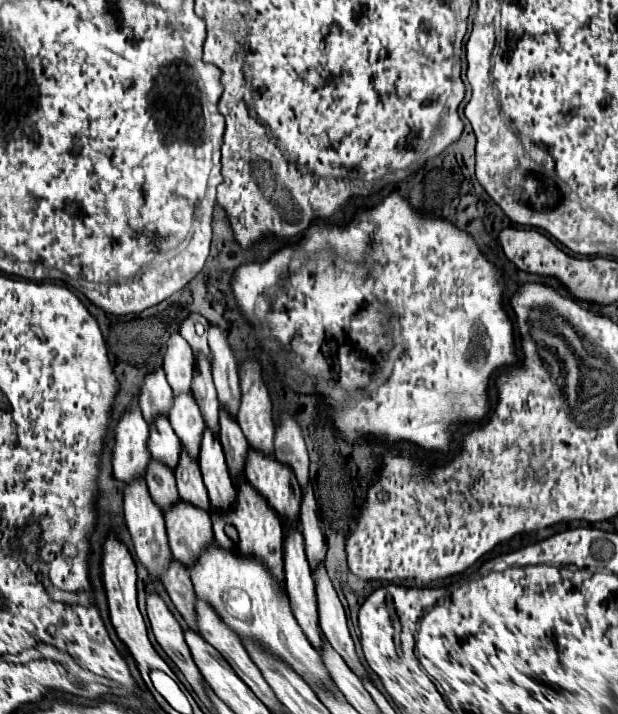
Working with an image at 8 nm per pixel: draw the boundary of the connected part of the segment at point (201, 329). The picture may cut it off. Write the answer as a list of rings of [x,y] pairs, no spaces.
[[[189,314],[181,324],[181,336],[191,346],[193,356],[197,358],[199,354],[205,354],[211,362],[211,350],[207,344],[207,330],[209,330],[209,322],[199,314]]]

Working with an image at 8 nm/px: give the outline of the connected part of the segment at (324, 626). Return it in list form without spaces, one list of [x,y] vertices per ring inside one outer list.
[[[319,566],[313,574],[315,578],[315,590],[317,590],[317,602],[319,602],[319,626],[323,634],[327,636],[331,648],[345,660],[347,668],[357,674],[363,680],[371,680],[365,666],[361,664],[359,656],[355,654],[355,646],[347,628],[345,610],[337,598],[337,592],[325,572],[323,566]]]

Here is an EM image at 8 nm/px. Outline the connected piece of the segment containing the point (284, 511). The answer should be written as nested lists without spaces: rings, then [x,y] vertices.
[[[251,450],[245,476],[247,482],[259,490],[259,496],[271,504],[283,526],[295,526],[299,522],[303,494],[295,476],[291,476],[291,470],[285,464]]]

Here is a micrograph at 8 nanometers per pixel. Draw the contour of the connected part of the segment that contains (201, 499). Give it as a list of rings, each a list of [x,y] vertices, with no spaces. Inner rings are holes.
[[[181,452],[181,462],[175,472],[175,478],[177,478],[179,496],[183,502],[197,506],[201,510],[209,510],[209,496],[207,496],[207,488],[201,480],[201,470],[199,470],[197,462],[193,462],[189,456],[185,456],[185,452]]]

